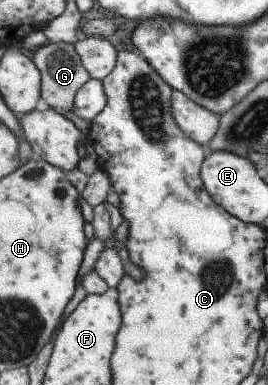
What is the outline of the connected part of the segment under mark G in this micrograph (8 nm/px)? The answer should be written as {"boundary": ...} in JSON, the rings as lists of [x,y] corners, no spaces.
{"boundary":[[[59,42],[41,46],[35,51],[34,62],[40,67],[44,75],[44,100],[47,101],[52,108],[59,110],[61,114],[74,112],[77,96],[80,94],[80,91],[93,80],[93,76],[81,60],[81,54],[76,44]]]}

